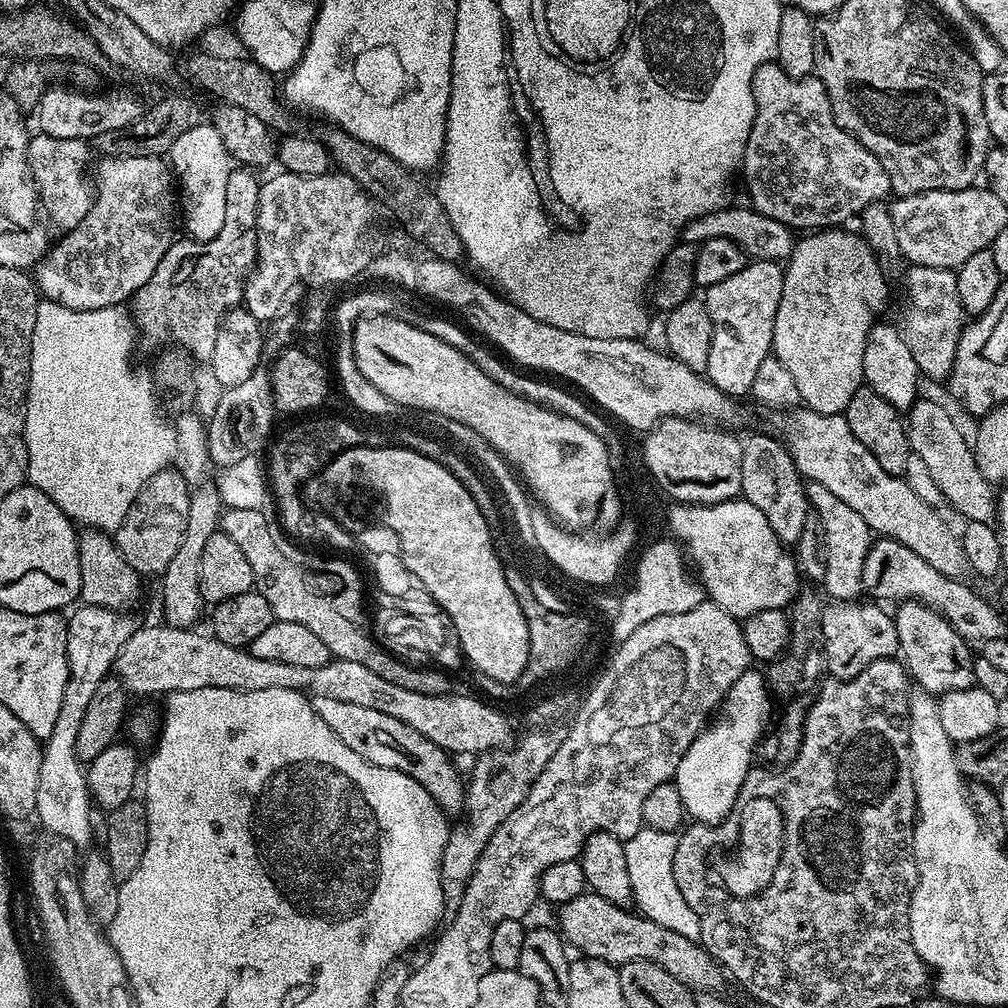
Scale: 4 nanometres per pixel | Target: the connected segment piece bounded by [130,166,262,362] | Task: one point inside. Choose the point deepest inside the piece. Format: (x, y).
(196, 284)

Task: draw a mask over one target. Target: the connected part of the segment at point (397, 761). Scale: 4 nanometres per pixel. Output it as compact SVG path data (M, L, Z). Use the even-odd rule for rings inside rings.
M312 696L312 709L366 762L374 766L382 766L390 770L398 770L410 778L414 778L434 798L434 802L445 814L455 818L464 812L466 780L458 769L452 765L453 757L438 747L426 734L418 734L406 722L398 722L398 718L390 718L390 714L382 714L378 710L370 710L366 706L358 706L354 702L338 702L338 698L322 698Z

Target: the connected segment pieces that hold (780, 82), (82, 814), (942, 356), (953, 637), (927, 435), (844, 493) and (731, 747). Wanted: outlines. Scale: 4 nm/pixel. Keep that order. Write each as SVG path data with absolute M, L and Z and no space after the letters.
M779 63L760 64L752 75L752 93L756 113L744 142L742 173L748 187L747 203L763 216L774 218L774 222L782 222L793 230L823 230L847 225L851 216L852 219L859 217L866 206L883 201L884 195L892 192L892 183L886 170L882 170L882 162L834 122L830 98L819 76L813 74L799 80L790 78Z
M84 604L77 607L71 617L67 617L68 637L66 638L66 654L68 655L68 677L66 678L66 690L62 690L62 706L58 710L58 722L54 722L54 730L47 740L43 741L40 754L40 769L38 770L38 794L36 795L35 819L40 819L44 828L49 828L53 837L69 840L77 849L84 850L93 843L92 825L94 823L94 805L91 796L88 795L88 777L85 765L78 758L76 747L78 746L78 729L82 726L82 717L90 706L90 698L98 691L98 686L113 671L118 654L122 646L137 630L137 621L131 620L131 615L115 612L109 608L95 608L92 604Z
M911 265L904 276L904 296L908 301L904 304L904 317L898 320L900 333L904 335L906 346L910 346L910 354L914 354L914 362L918 362L921 377L932 380L947 381L954 366L954 354L958 350L958 338L966 323L966 313L958 298L958 282L956 273L950 268L931 268L930 266Z
M905 600L899 605L900 608L894 612L896 629L898 630L898 649L899 659L902 661L909 677L913 681L916 680L921 689L925 692L933 694L943 694L945 692L953 692L954 690L966 690L976 684L975 672L972 669L974 652L970 649L969 641L958 634L958 630L954 630L954 626L950 626L950 622L945 616L939 616L937 612L919 604L917 600Z
M917 399L906 414L909 449L920 458L927 472L939 490L946 496L988 496L993 488L978 470L976 455L971 443L964 438L959 426L954 422L949 412L934 400Z
M797 406L781 416L784 417L780 420L779 439L805 481L826 486L826 490L842 498L850 510L862 514L866 526L877 537L910 546L918 558L934 566L943 576L960 578L963 572L969 571L960 536L952 533L951 526L907 484L904 476L886 474L886 470L878 466L878 458L854 438L854 430L850 430L843 414L818 414L813 408Z
M763 671L744 672L720 701L711 723L696 735L690 750L682 754L674 783L678 794L682 794L685 813L695 823L719 826L733 815L745 791L748 773L754 768L752 751L763 741L769 727L768 715L772 712L772 700L768 692L770 688Z

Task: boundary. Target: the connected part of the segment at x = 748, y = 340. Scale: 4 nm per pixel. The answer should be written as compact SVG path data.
M752 260L738 274L710 286L702 299L710 314L712 341L707 377L718 390L733 398L747 397L754 386L758 366L772 352L774 318L782 298L784 268L774 260Z

